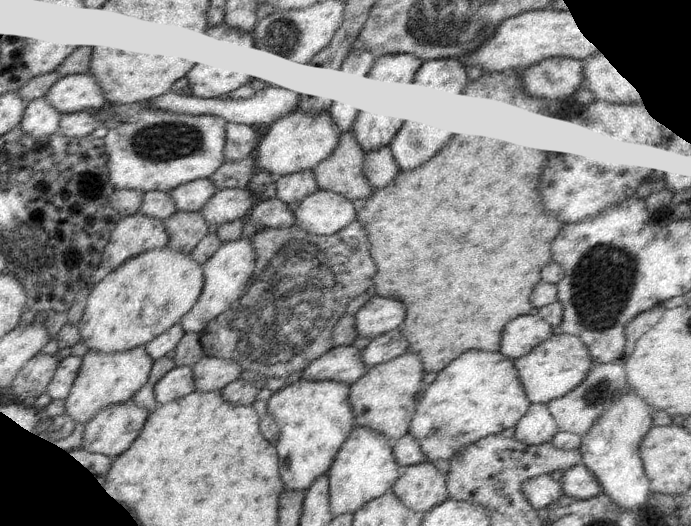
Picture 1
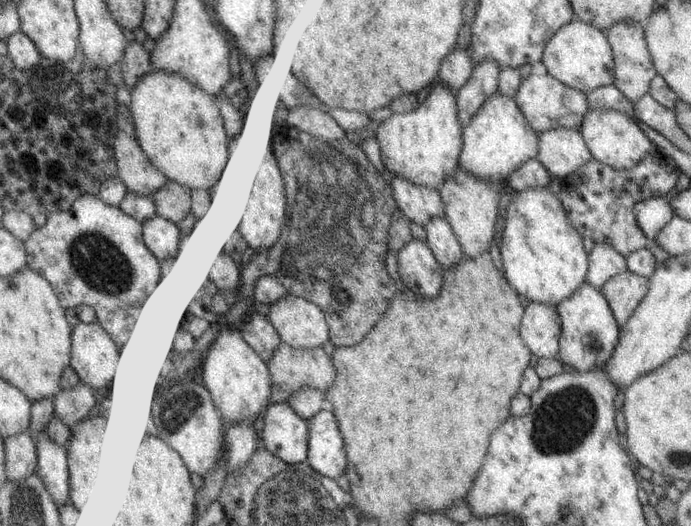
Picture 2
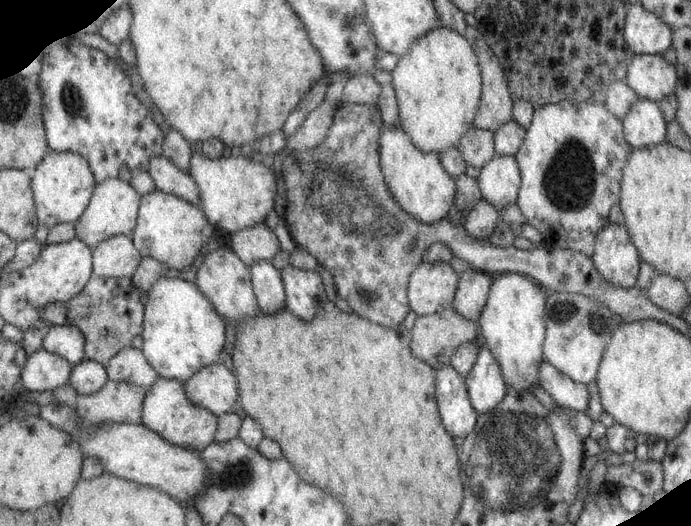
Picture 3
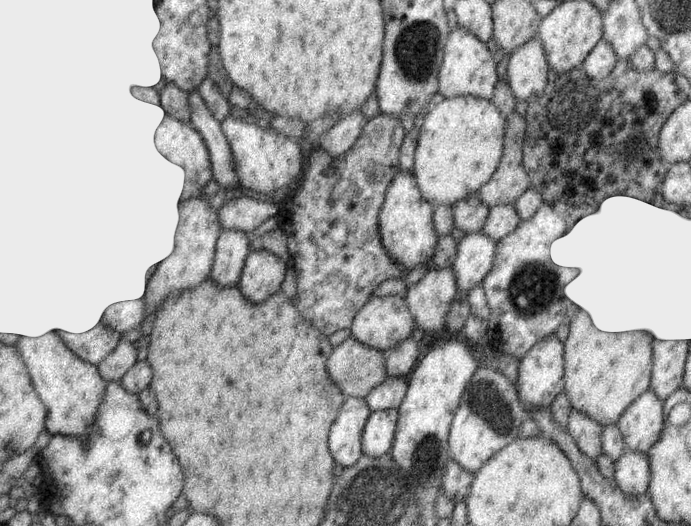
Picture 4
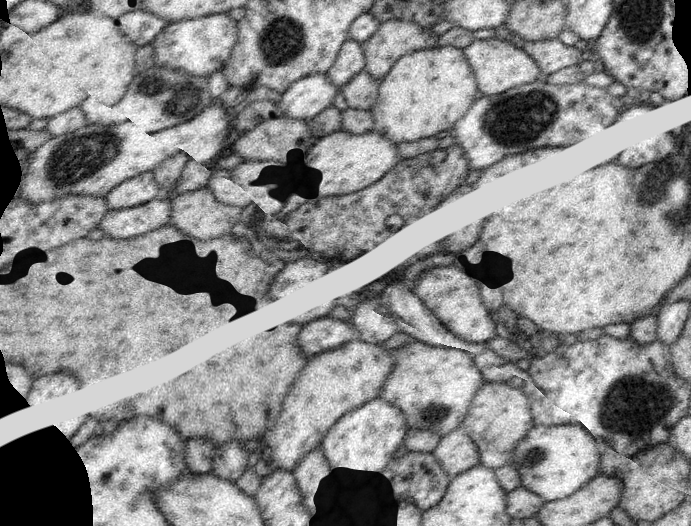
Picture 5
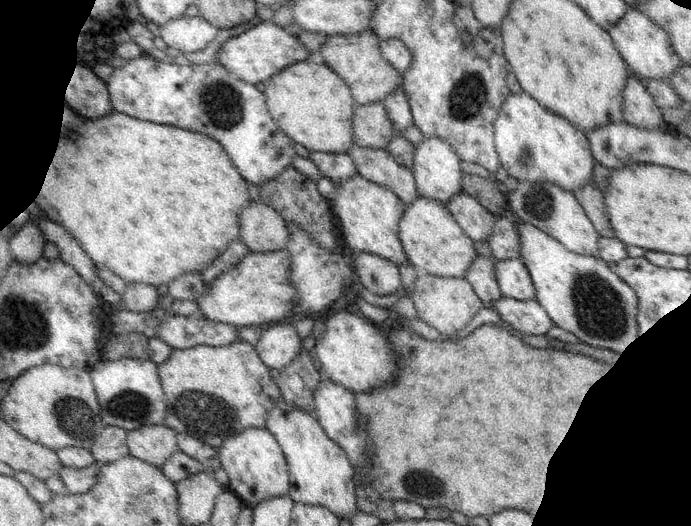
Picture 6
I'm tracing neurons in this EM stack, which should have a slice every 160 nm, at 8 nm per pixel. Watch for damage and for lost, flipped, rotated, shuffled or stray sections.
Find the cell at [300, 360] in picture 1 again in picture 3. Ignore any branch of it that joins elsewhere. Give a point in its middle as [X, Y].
[338, 212]

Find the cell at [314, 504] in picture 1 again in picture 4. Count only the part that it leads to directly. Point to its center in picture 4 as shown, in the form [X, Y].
[202, 120]

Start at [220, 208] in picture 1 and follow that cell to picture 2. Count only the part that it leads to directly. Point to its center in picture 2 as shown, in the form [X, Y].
[224, 272]

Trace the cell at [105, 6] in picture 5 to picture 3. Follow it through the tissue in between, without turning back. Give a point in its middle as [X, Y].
[670, 294]

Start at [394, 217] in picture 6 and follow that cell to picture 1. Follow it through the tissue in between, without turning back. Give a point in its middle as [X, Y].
[228, 271]

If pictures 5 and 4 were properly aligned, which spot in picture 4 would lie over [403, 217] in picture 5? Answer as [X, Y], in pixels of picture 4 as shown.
[341, 199]

